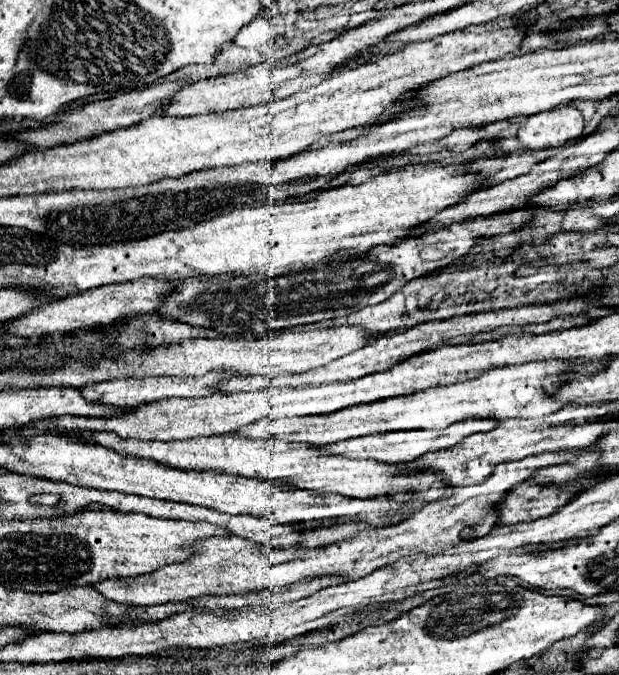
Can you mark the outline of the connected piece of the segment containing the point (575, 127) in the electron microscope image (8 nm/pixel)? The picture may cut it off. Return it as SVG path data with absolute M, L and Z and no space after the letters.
M561 106L535 114L527 126L518 130L519 142L529 151L538 151L541 161L549 158L550 150L565 146L583 134L583 116L577 108Z

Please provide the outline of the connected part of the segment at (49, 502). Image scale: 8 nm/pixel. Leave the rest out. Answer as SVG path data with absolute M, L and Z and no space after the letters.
M33 494L31 498L29 498L29 502L31 504L37 504L37 506L59 506L59 502L61 502L61 496L57 496L57 494Z

